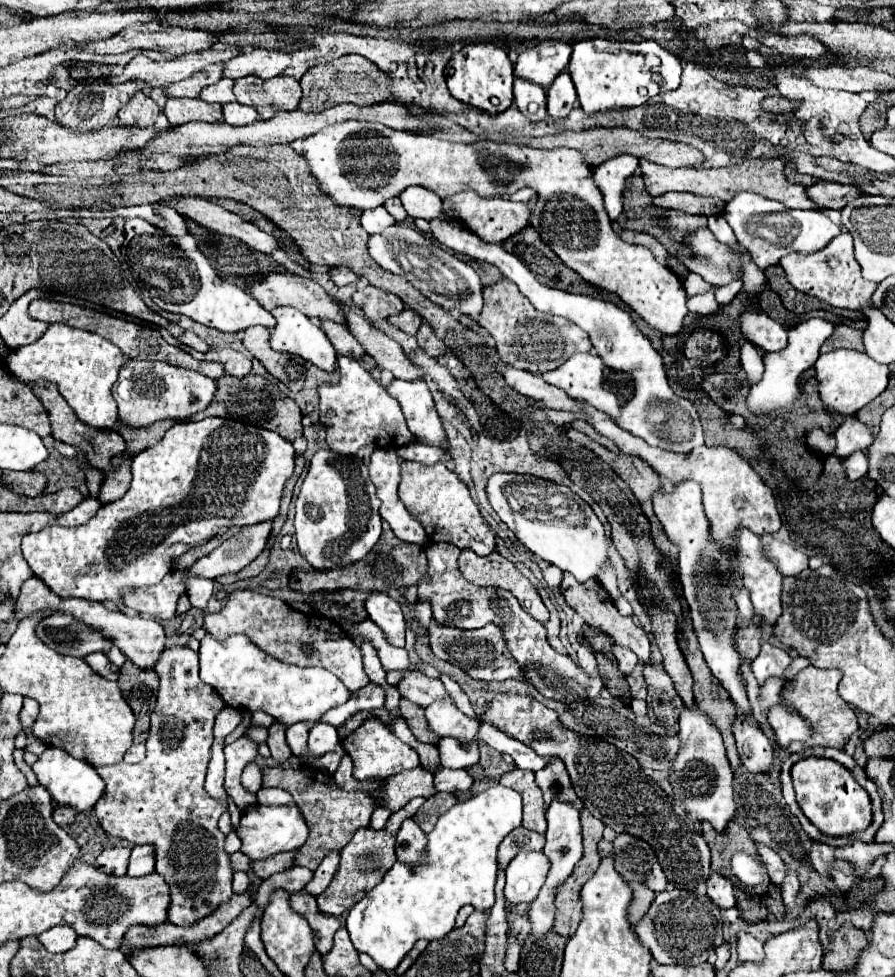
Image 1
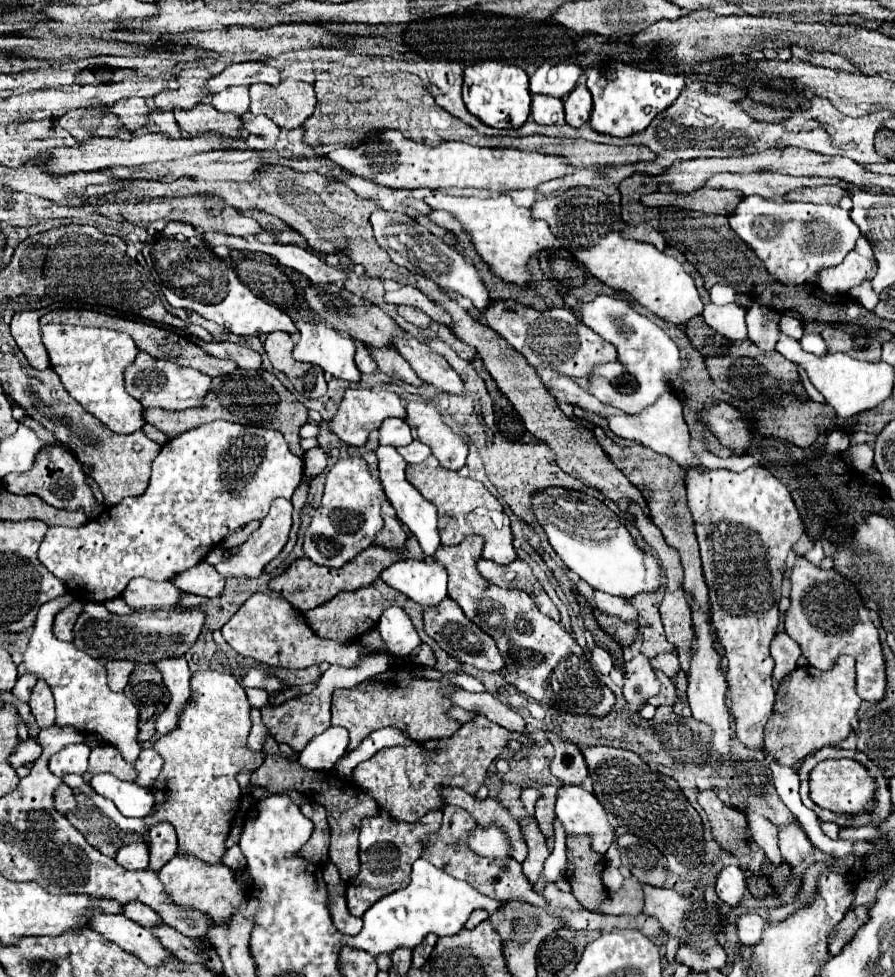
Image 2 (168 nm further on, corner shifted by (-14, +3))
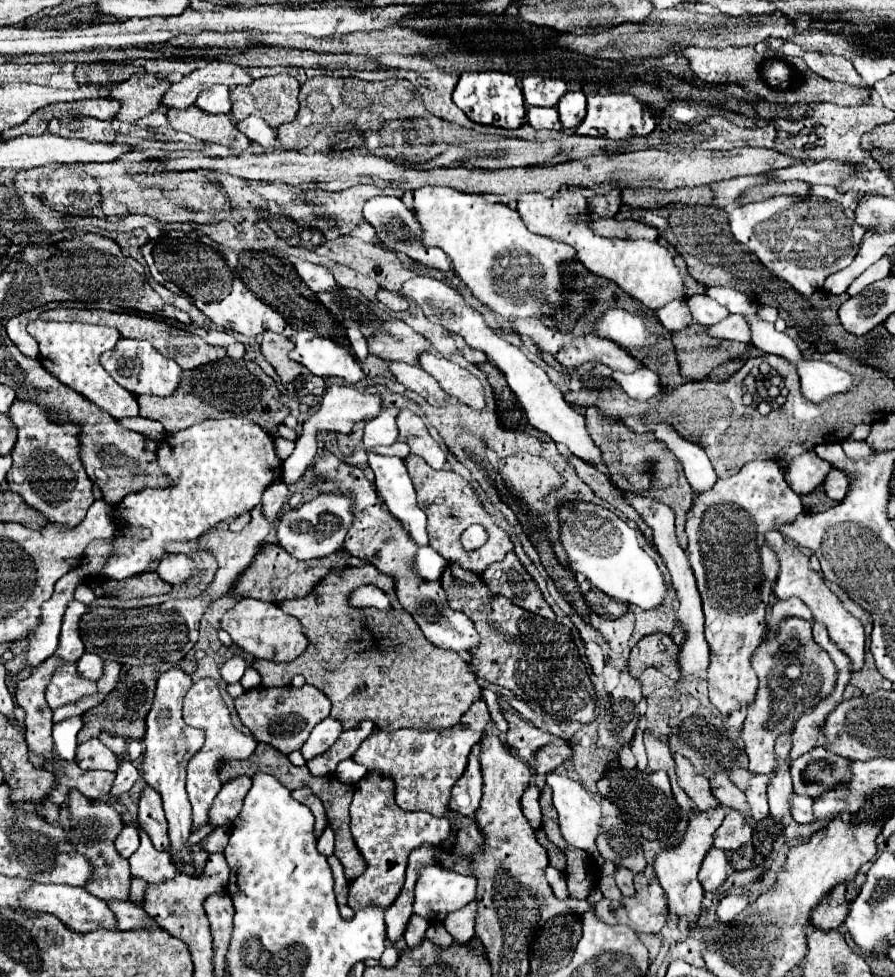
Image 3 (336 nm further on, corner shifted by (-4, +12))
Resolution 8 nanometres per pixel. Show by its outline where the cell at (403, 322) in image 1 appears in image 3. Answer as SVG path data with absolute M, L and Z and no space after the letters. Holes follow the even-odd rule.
M381 289L381 291L377 293L377 299L379 299L383 305L387 305L391 311L407 311L407 309L409 309L409 301L407 301L403 295L393 293L393 291L387 291L387 289Z

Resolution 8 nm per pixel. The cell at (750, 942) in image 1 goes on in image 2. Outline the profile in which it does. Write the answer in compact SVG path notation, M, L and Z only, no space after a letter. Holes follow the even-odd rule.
M745 912L737 918L737 936L743 944L757 944L761 940L761 932L767 920L763 920L755 912Z

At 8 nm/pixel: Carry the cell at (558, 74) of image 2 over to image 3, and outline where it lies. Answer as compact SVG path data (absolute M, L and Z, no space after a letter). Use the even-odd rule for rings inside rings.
M529 75L523 81L523 97L527 105L541 105L551 107L557 105L561 95L565 95L567 85L561 79L545 79L539 75Z

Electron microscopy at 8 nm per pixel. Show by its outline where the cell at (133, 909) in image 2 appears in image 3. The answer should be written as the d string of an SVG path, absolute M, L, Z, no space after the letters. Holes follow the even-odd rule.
M71 789L71 793L69 793L69 811L71 811L69 837L73 839L73 845L77 847L77 851L81 851L93 863L93 871L95 871L93 883L89 883L89 887L85 887L85 889L103 901L111 901L111 899L127 901L129 887L131 887L129 885L131 883L129 861L121 859L121 855L117 855L117 851L113 847L117 835L123 829L123 821L119 817L119 813L113 809L113 805L109 805L105 801L91 803L77 789Z

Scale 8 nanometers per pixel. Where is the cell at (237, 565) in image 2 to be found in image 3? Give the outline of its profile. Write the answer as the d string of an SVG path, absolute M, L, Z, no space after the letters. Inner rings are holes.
M283 481L265 489L263 499L261 499L261 511L269 523L279 521L279 513L285 501L287 501L287 485Z

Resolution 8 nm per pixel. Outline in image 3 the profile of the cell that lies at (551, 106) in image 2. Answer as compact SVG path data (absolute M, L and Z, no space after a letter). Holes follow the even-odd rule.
M527 107L527 119L537 129L561 129L557 107Z

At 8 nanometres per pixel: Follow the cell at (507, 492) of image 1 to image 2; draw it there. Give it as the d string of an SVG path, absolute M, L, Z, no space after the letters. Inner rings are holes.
M547 488L533 496L533 512L535 512L539 524L543 526L551 546L555 548L559 558L565 562L565 566L569 570L573 570L581 580L585 580L591 588L607 592L611 596L627 598L627 600L631 600L633 596L637 596L641 592L651 594L661 588L661 566L659 566L657 558L653 554L643 552L637 546L635 538L625 528L625 524L621 522L621 518L613 510L609 510L601 500L597 500L595 496L575 492L575 490L565 490L565 488Z

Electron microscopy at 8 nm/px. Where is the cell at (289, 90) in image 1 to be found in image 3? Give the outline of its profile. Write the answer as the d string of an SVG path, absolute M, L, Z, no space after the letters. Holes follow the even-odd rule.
M279 73L279 75L271 75L271 77L261 77L255 79L255 83L251 85L237 85L231 91L231 101L233 101L233 113L235 119L245 119L247 115L257 115L261 119L265 119L273 129L277 129L283 123L289 123L297 117L299 113L299 83L295 77L287 75L287 73Z

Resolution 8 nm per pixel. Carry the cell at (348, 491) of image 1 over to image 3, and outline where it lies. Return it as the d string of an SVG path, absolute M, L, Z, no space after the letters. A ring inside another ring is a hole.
M321 493L315 499L301 505L299 511L287 511L281 515L281 521L277 525L279 545L297 559L327 557L343 547L345 535L353 525L353 517L353 497L349 493Z

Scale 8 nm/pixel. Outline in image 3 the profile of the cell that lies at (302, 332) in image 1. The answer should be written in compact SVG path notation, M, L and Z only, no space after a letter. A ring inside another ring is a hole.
M299 331L293 335L293 343L295 349L289 353L289 357L305 365L313 375L343 377L347 383L365 379L357 359L351 357L351 353L333 339L313 335L311 331Z

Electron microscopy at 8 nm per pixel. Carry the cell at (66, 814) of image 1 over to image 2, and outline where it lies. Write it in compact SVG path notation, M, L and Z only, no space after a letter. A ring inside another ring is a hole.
M61 784L55 790L55 810L59 814L71 814L77 808L77 800L73 796L73 790L67 784Z

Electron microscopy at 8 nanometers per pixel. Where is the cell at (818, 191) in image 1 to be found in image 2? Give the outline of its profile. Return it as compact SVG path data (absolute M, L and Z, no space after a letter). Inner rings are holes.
M819 186L819 188L791 190L785 200L791 200L791 202L813 202L813 204L837 204L843 196L847 196L847 192L841 190L839 186Z

